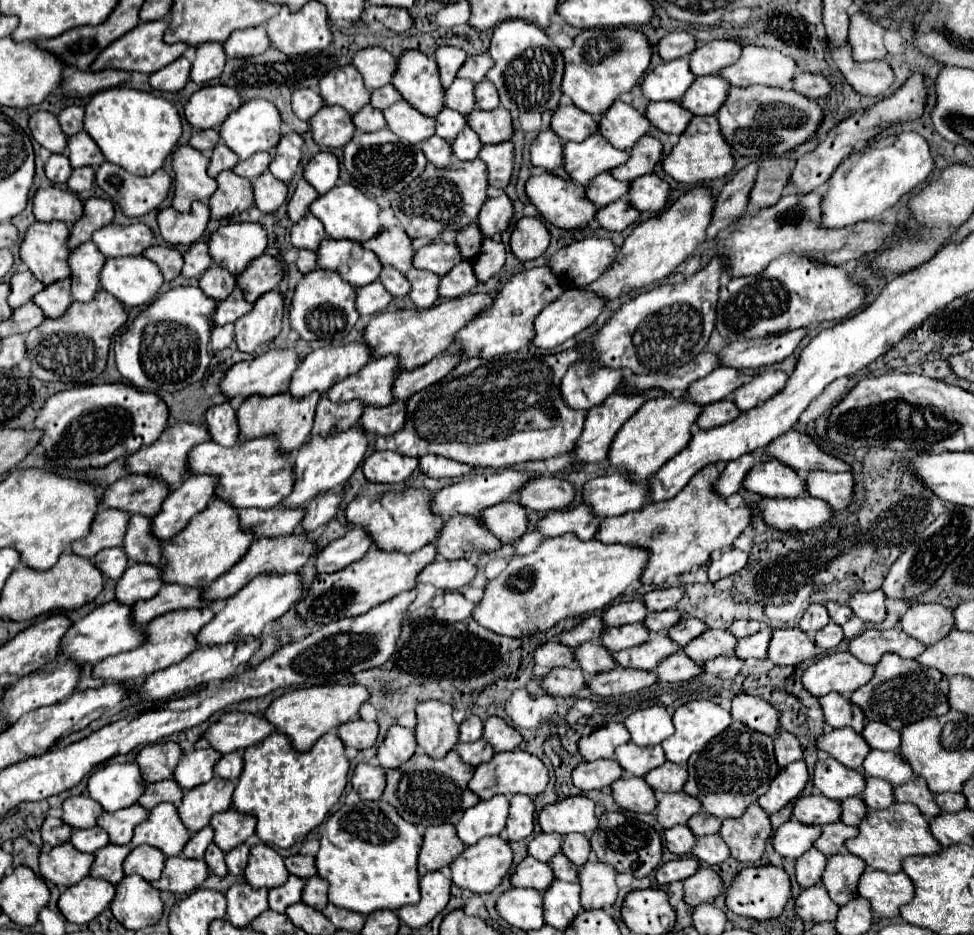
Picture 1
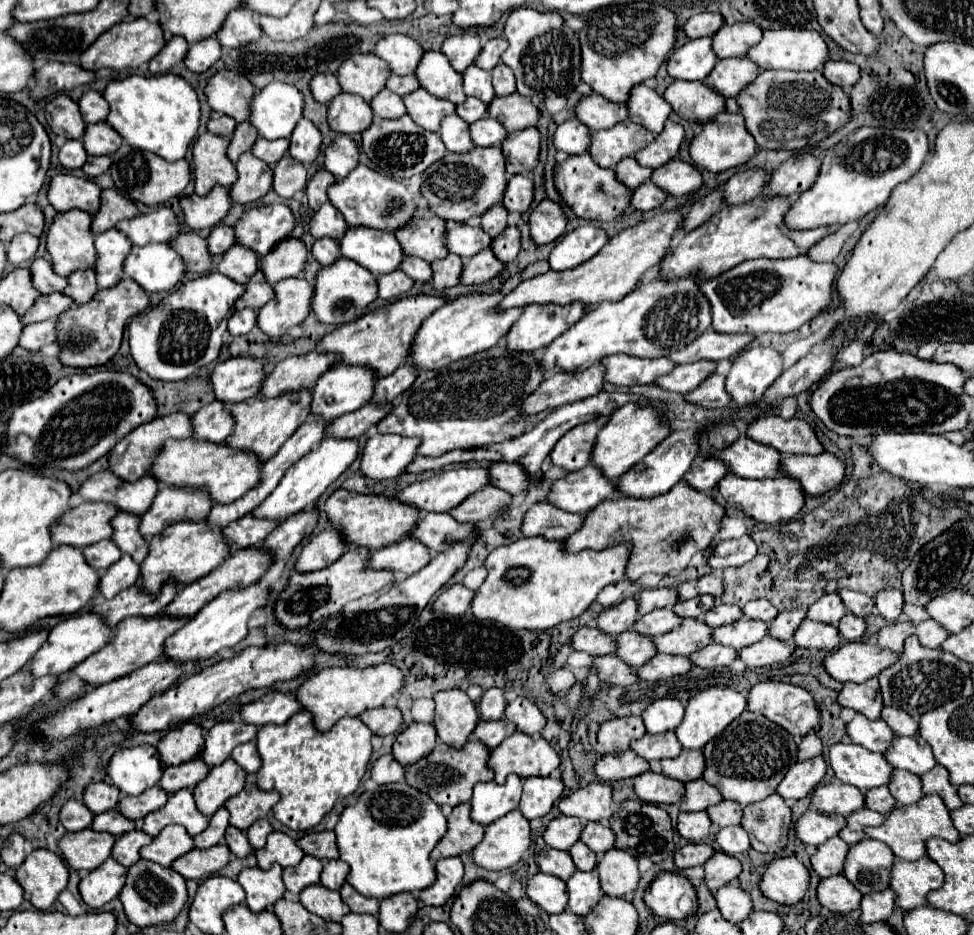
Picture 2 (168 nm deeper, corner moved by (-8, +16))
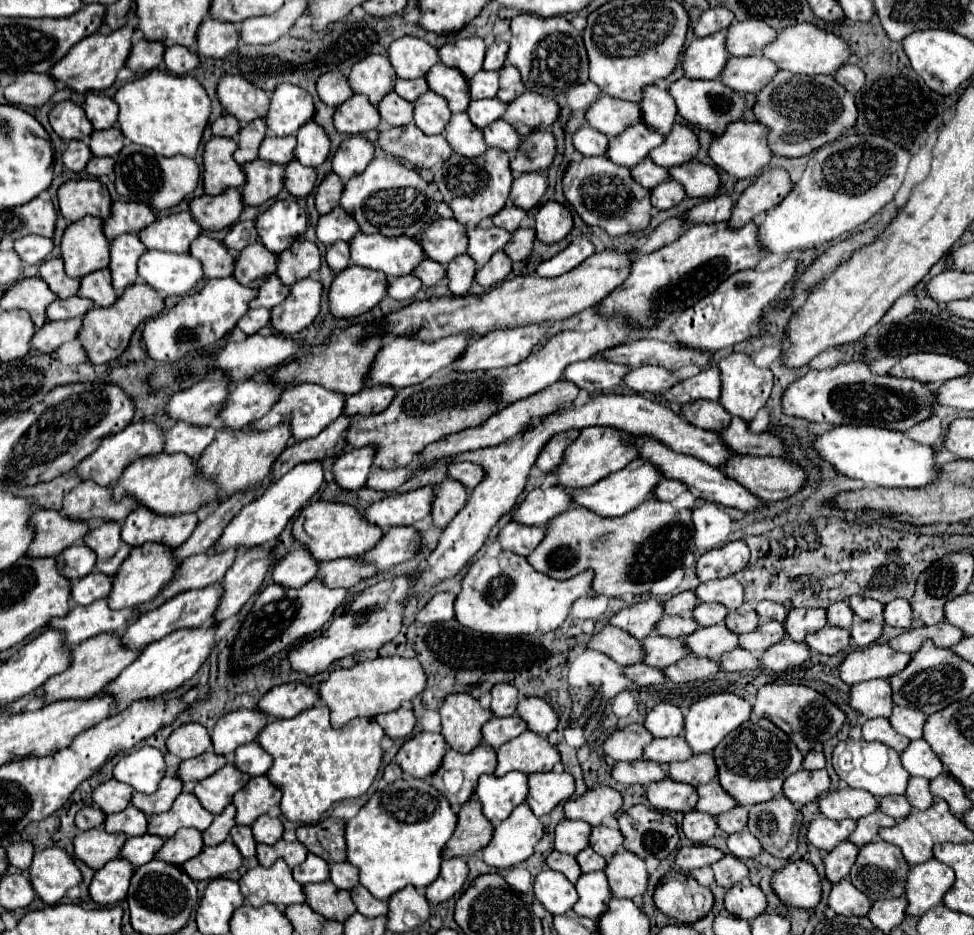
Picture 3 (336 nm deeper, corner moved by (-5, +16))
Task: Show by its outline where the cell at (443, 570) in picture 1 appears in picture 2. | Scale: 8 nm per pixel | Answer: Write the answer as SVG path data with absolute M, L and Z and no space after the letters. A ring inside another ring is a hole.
M405 538L397 544L391 544L391 546L385 546L385 548L371 552L369 564L377 570L387 568L387 570L393 570L393 572L415 574L421 568L425 568L431 562L433 556L435 554L427 546L419 544L413 538Z

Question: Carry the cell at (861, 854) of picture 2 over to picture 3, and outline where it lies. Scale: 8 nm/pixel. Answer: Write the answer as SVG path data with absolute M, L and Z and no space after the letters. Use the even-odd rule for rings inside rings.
M876 840L876 842L870 842L870 844L860 848L858 860L856 860L856 864L852 866L852 872L850 872L850 880L860 892L870 896L870 900L900 898L906 892L908 868L910 868L910 864L904 860L898 846L888 844L884 840Z

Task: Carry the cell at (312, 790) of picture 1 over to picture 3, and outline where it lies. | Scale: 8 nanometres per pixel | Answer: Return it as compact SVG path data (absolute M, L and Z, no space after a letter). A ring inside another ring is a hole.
M314 706L294 718L272 718L260 732L260 746L274 758L268 778L282 790L282 814L290 822L316 824L334 802L362 796L378 776L384 730L374 718L356 718L344 728L330 726L330 710Z

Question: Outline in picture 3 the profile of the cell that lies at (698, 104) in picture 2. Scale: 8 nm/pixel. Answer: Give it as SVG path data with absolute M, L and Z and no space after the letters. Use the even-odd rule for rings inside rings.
M680 78L678 82L674 82L670 86L670 94L676 100L678 112L696 128L700 130L708 130L714 136L726 132L728 124L732 122L740 122L744 120L744 110L746 110L746 100L742 98L742 94L732 92L732 88L728 88L726 84L722 84L720 80L692 80L692 78Z

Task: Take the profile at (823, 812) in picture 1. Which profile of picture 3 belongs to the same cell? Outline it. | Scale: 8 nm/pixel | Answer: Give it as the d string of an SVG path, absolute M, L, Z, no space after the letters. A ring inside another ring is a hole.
M856 788L834 790L820 798L820 810L830 820L844 820L844 818L858 820L878 810L878 798L872 796L870 792Z

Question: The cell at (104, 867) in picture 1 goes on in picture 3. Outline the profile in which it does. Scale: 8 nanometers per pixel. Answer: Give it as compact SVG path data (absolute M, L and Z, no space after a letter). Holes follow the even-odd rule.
M152 834L128 838L120 856L124 860L128 860L130 864L136 864L136 868L138 868L138 866L154 860L154 854L162 848L162 844L164 844L164 838L152 836Z

